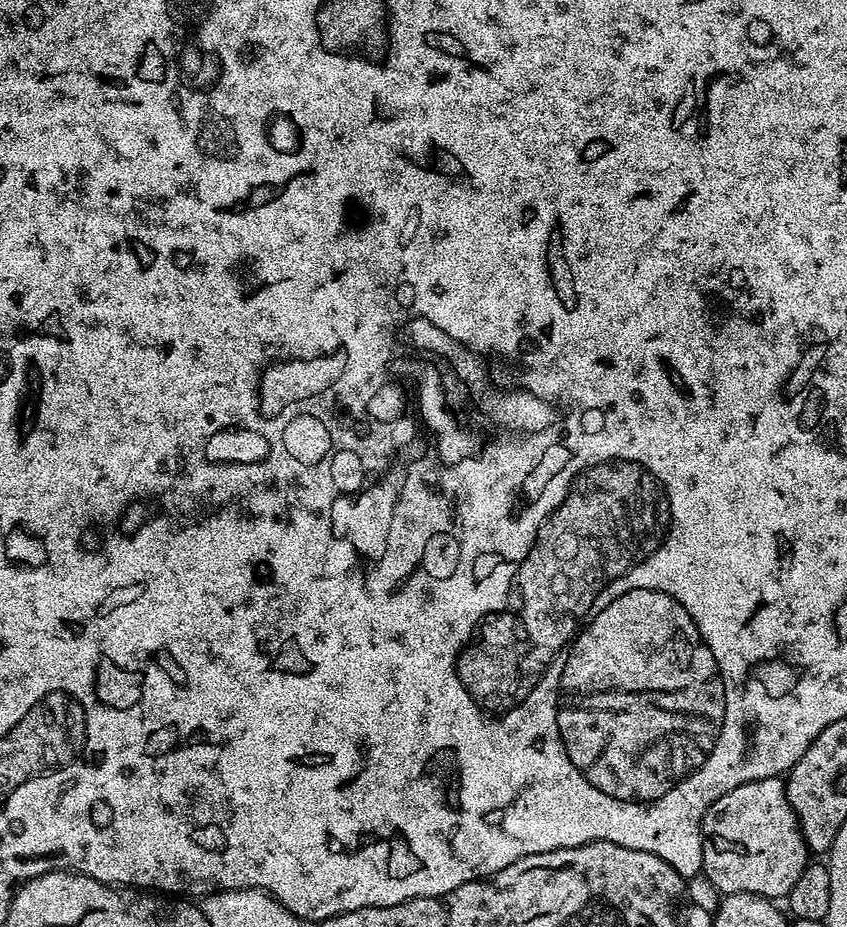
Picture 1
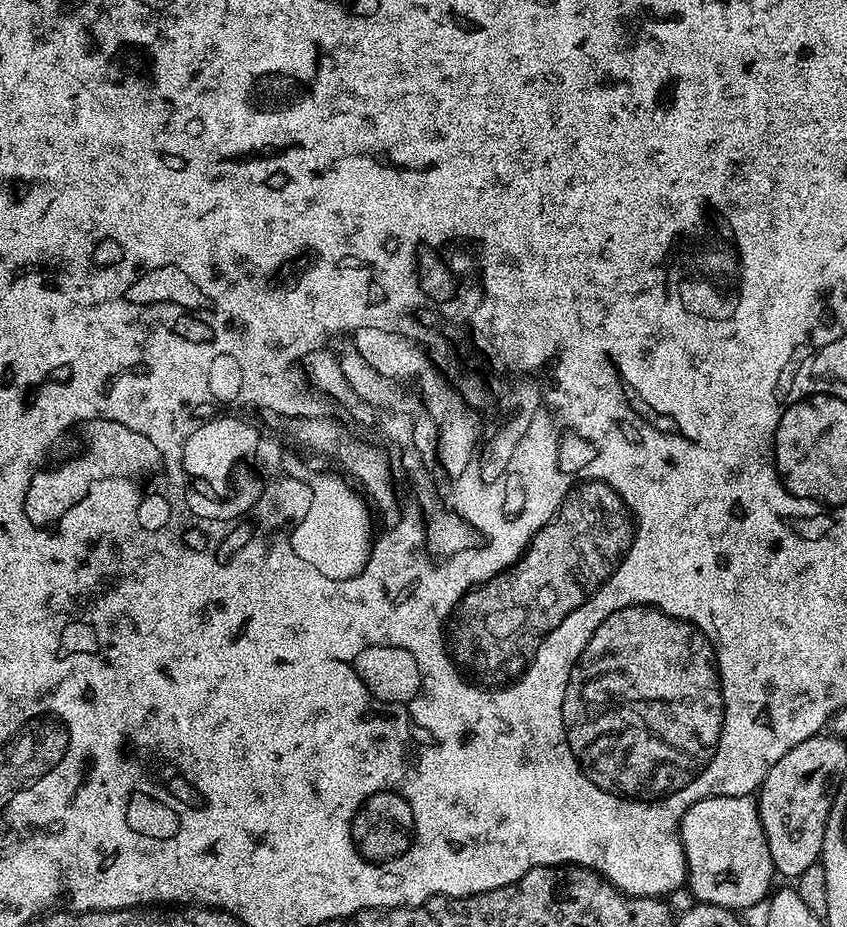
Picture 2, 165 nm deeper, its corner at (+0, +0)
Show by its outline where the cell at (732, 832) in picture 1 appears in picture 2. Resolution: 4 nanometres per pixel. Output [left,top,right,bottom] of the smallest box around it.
[680,796,774,910]

